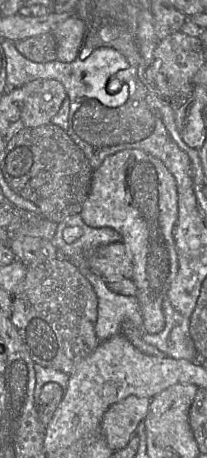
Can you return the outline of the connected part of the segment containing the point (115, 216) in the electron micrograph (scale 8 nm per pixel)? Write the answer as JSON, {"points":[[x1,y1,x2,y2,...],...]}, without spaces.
{"points":[[127,149,110,155,93,173,90,193,80,216,89,227,109,227,121,235,133,263,131,279,137,287,135,296,140,306,143,330,150,334,161,332,165,327,162,303,179,267,174,240,174,228,178,218,178,194,173,175,162,161,139,149]]}

